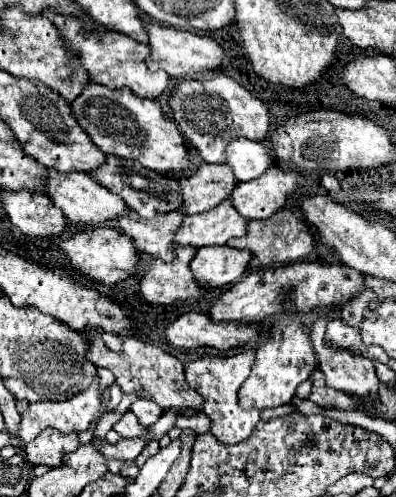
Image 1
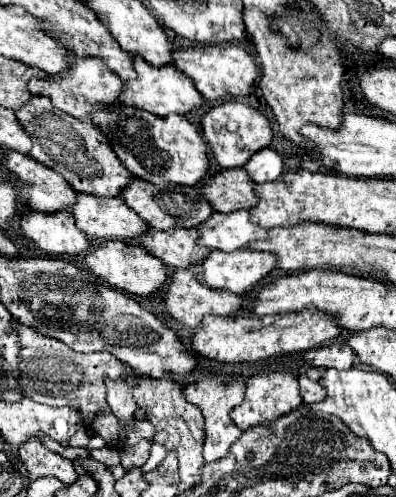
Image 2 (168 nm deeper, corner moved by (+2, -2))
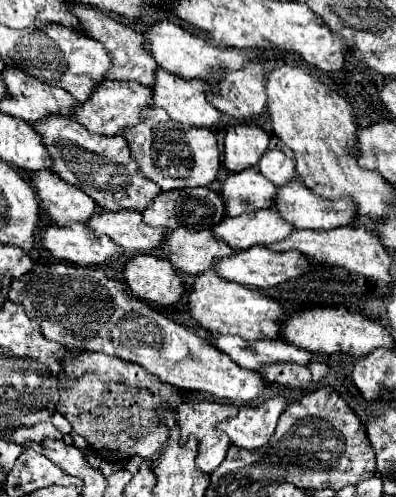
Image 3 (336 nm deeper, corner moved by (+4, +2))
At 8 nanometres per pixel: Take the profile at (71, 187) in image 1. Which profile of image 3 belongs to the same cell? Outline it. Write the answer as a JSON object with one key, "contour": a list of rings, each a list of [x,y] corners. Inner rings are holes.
{"contour":[[[124,210],[124,212],[102,212],[96,220],[90,220],[88,226],[94,228],[98,236],[108,236],[116,244],[120,244],[126,252],[148,252],[158,248],[166,232],[160,228],[152,228],[142,220],[140,212]]]}

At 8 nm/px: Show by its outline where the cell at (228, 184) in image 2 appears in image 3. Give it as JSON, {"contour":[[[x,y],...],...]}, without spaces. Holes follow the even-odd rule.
{"contour":[[[254,168],[230,174],[224,182],[222,198],[230,216],[242,216],[276,204],[276,186]]]}

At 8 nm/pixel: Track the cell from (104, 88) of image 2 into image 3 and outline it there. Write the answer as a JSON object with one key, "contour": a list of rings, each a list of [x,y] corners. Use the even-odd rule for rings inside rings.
{"contour":[[[104,80],[92,96],[80,104],[80,116],[74,116],[84,124],[90,132],[100,134],[100,136],[124,136],[126,128],[132,128],[142,122],[142,110],[152,108],[152,88],[142,86],[142,84],[132,84],[132,82],[112,82]]]}

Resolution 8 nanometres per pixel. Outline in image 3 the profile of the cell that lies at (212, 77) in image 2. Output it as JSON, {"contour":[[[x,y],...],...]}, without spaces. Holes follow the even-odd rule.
{"contour":[[[254,62],[248,64],[248,68],[230,72],[230,74],[220,74],[224,80],[220,80],[220,94],[208,94],[212,104],[232,116],[232,118],[254,118],[254,116],[264,116],[268,112],[266,102],[266,72],[264,68]]]}

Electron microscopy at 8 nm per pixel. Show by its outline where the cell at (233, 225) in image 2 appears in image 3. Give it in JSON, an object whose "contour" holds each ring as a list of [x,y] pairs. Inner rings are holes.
{"contour":[[[276,208],[256,210],[238,218],[224,218],[218,226],[212,228],[234,250],[246,250],[254,244],[270,246],[288,238],[294,232],[294,226],[288,224]]]}

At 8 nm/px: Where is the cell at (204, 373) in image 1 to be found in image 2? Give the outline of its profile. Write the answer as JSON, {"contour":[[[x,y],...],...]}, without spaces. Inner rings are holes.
{"contour":[[[206,374],[206,378],[186,384],[182,388],[184,398],[196,406],[202,408],[202,414],[206,418],[206,436],[204,436],[204,460],[214,462],[220,460],[228,448],[240,438],[242,430],[230,420],[230,410],[236,408],[242,402],[244,396],[244,378],[242,376],[226,376],[226,374]]]}

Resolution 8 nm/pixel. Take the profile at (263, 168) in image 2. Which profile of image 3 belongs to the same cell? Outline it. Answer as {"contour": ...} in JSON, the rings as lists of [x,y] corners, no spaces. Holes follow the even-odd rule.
{"contour":[[[268,150],[262,160],[260,160],[260,172],[274,182],[276,186],[284,186],[288,184],[292,178],[296,178],[294,172],[294,162],[292,158],[288,158],[282,150]]]}

